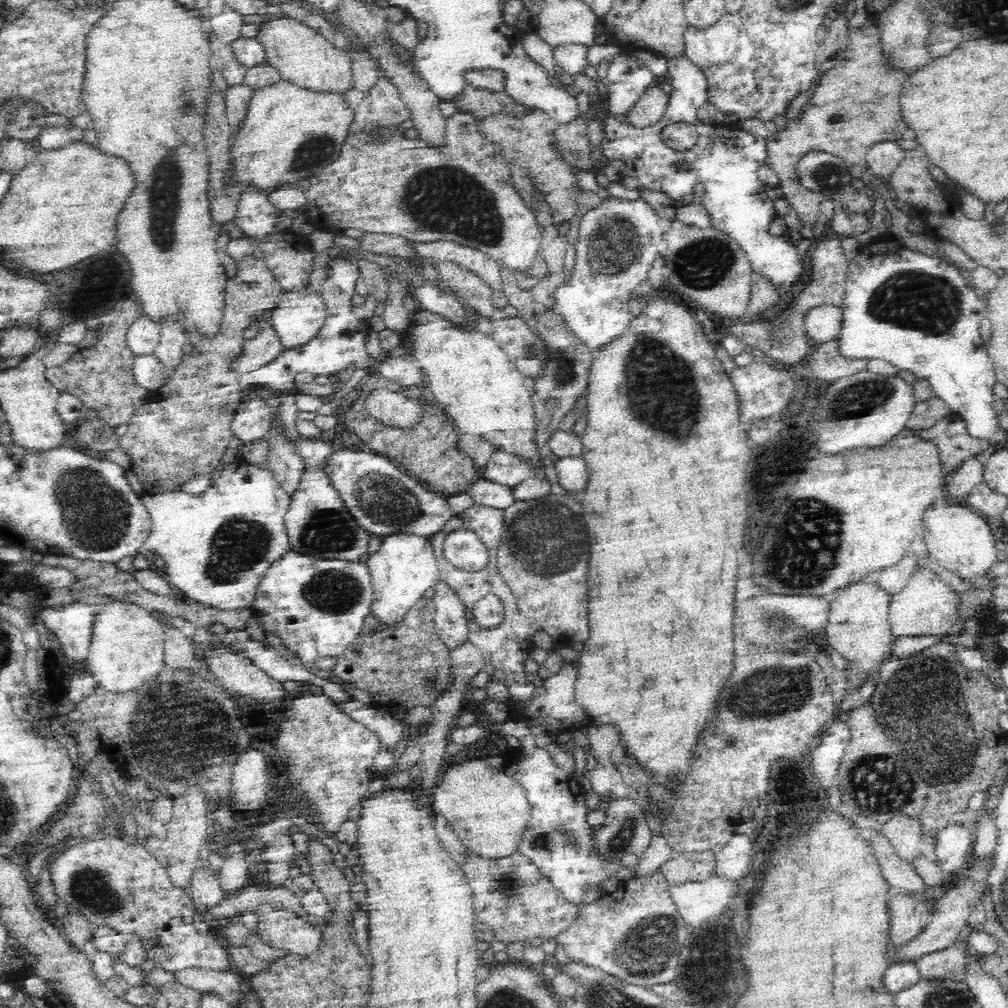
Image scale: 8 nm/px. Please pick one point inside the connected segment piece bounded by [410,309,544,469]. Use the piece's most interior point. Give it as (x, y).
(473, 381)

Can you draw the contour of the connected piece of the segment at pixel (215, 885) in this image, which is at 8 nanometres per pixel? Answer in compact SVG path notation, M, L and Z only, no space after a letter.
M208 867L195 869L188 885L188 893L195 904L195 910L201 915L220 904L227 895Z

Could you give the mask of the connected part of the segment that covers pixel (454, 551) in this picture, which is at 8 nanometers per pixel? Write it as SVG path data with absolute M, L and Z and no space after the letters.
M467 529L455 530L448 534L443 544L444 557L458 570L479 572L488 563L484 543L475 532Z

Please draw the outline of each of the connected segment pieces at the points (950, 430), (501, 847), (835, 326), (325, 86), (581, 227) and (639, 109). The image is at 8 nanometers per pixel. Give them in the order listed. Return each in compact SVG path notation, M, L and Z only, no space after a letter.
M950 414L930 428L915 431L922 440L936 444L944 475L956 472L968 457L984 452L990 446L986 437L972 437L962 415Z
M475 759L458 768L450 768L442 788L434 790L429 805L432 811L444 814L468 850L490 859L504 858L516 852L531 816L525 788L508 776L507 770L492 770L486 762Z
M820 305L803 312L803 331L815 344L834 341L840 330L842 311L833 305Z
M278 15L258 25L256 41L264 47L266 63L275 67L282 79L290 79L301 88L315 92L347 92L352 89L352 68L349 54L333 46L314 28L296 17Z
M611 195L601 200L596 208L589 209L578 222L578 236L575 245L575 264L569 280L565 280L554 292L554 311L562 313L570 331L586 342L592 354L606 342L622 334L627 328L630 312L630 290L646 280L648 271L658 253L663 253L666 245L663 240L664 230L660 228L662 218L647 200L640 198L626 199Z
M659 81L649 90L646 90L646 93L638 100L636 106L632 106L628 116L623 119L624 122L642 128L645 125L656 124L664 116L664 112L668 110L671 94L664 92L660 88Z

